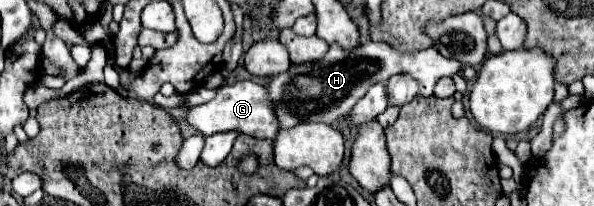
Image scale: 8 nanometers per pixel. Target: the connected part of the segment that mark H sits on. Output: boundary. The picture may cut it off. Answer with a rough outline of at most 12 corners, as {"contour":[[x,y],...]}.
{"contour":[[330,46],[268,90],[280,128],[332,124],[378,80],[406,72],[428,98],[462,64],[434,46]]}

